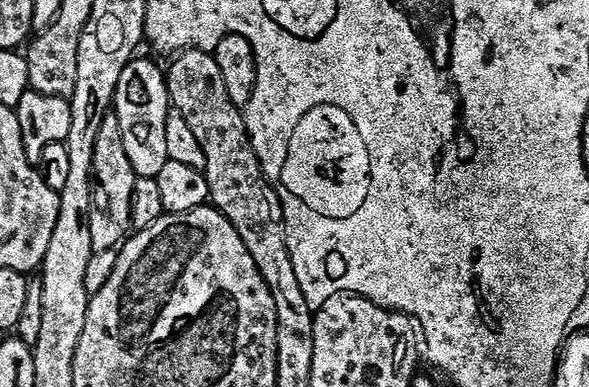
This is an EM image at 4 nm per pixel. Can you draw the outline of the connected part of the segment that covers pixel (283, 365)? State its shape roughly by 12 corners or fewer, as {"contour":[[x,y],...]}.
{"contour":[[211,52],[167,66],[211,204],[278,311],[278,369],[314,367],[282,203]]}

